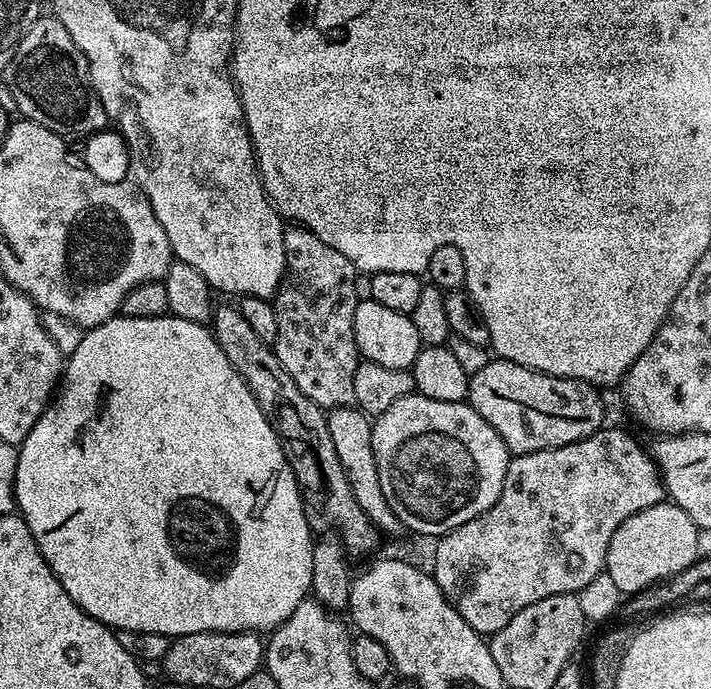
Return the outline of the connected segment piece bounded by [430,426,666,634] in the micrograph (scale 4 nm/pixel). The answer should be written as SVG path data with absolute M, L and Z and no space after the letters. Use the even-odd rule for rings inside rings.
M605 426L594 434L582 438L578 442L570 442L566 446L547 448L521 456L513 455L508 462L506 478L502 482L502 494L498 494L498 502L494 502L494 506L490 510L470 518L470 522L466 522L454 530L445 532L435 541L436 561L433 562L432 568L430 567L430 572L436 577L442 594L450 602L450 606L456 609L456 613L475 632L491 634L502 630L502 626L506 626L506 622L510 622L510 618L514 618L514 614L526 610L526 606L534 606L534 602L542 602L542 598L550 598L554 594L581 592L588 582L593 582L596 575L605 571L604 563L610 546L610 538L614 538L614 530L618 526L622 526L622 522L626 522L626 518L661 503L665 496L664 482L660 478L659 470L656 469L656 463L652 460L651 451L645 445L643 448L630 433L623 432L620 428Z

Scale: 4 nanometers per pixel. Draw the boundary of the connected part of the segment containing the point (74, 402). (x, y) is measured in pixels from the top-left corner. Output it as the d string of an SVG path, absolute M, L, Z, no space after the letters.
M117 314L111 316L106 322L85 331L82 342L78 342L78 350L74 350L74 354L67 357L62 369L62 383L59 385L58 395L54 402L49 403L48 409L40 415L38 422L34 422L34 430L30 430L30 434L26 434L26 438L18 445L16 507L19 515L23 516L26 526L30 526L30 534L34 534L34 542L38 542L38 550L42 550L42 558L46 558L46 562L50 566L50 570L54 570L58 582L62 582L62 590L66 590L66 594L70 594L70 598L74 598L74 602L78 602L80 609L86 614L90 614L90 618L107 624L113 630L153 632L169 638L199 632L268 634L290 618L290 614L294 613L295 607L309 595L312 587L314 533L308 527L308 520L304 517L304 503L300 497L292 467L288 465L288 459L284 455L270 422L266 422L266 414L262 414L254 394L250 394L250 390L246 386L246 382L242 382L238 370L234 370L234 366L230 366L230 358L226 358L226 354L222 354L222 346L218 346L218 342L204 324L195 324L186 318L178 318L171 314L158 318L130 318Z

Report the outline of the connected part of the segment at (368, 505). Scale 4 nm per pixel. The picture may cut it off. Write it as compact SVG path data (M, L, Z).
M355 406L331 409L327 418L330 442L334 442L334 454L338 454L338 462L342 462L342 470L346 474L346 482L350 482L354 502L362 506L362 514L366 514L366 518L370 518L370 522L381 533L398 535L402 532L400 519L396 517L394 510L390 510L390 502L386 502L386 496L382 494L382 482L378 482L378 466L374 462L372 441L373 421Z

